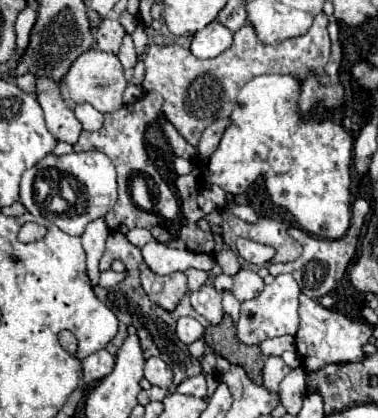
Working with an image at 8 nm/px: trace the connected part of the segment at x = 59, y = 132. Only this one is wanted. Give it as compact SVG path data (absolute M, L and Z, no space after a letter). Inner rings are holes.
M41 77L37 79L37 93L51 135L57 141L65 141L73 145L81 135L81 123L75 119L73 111L65 105L59 85L47 77Z

